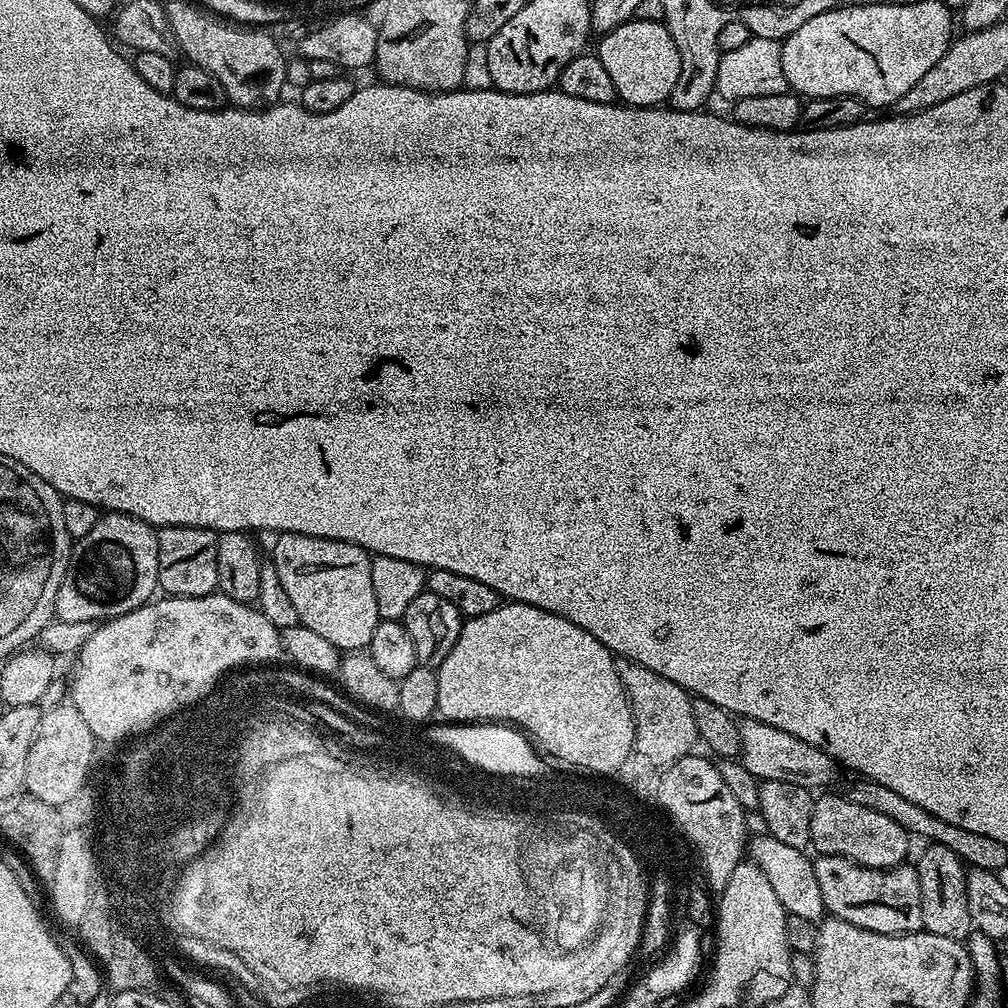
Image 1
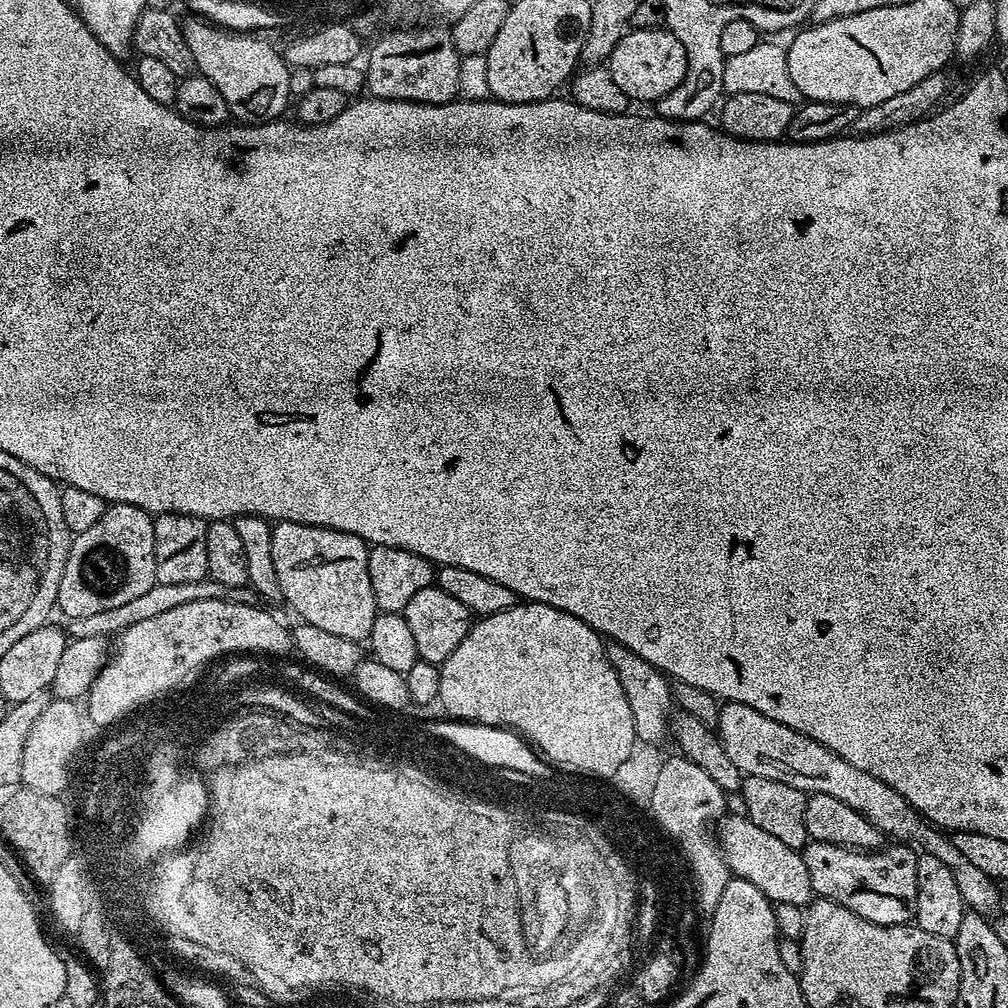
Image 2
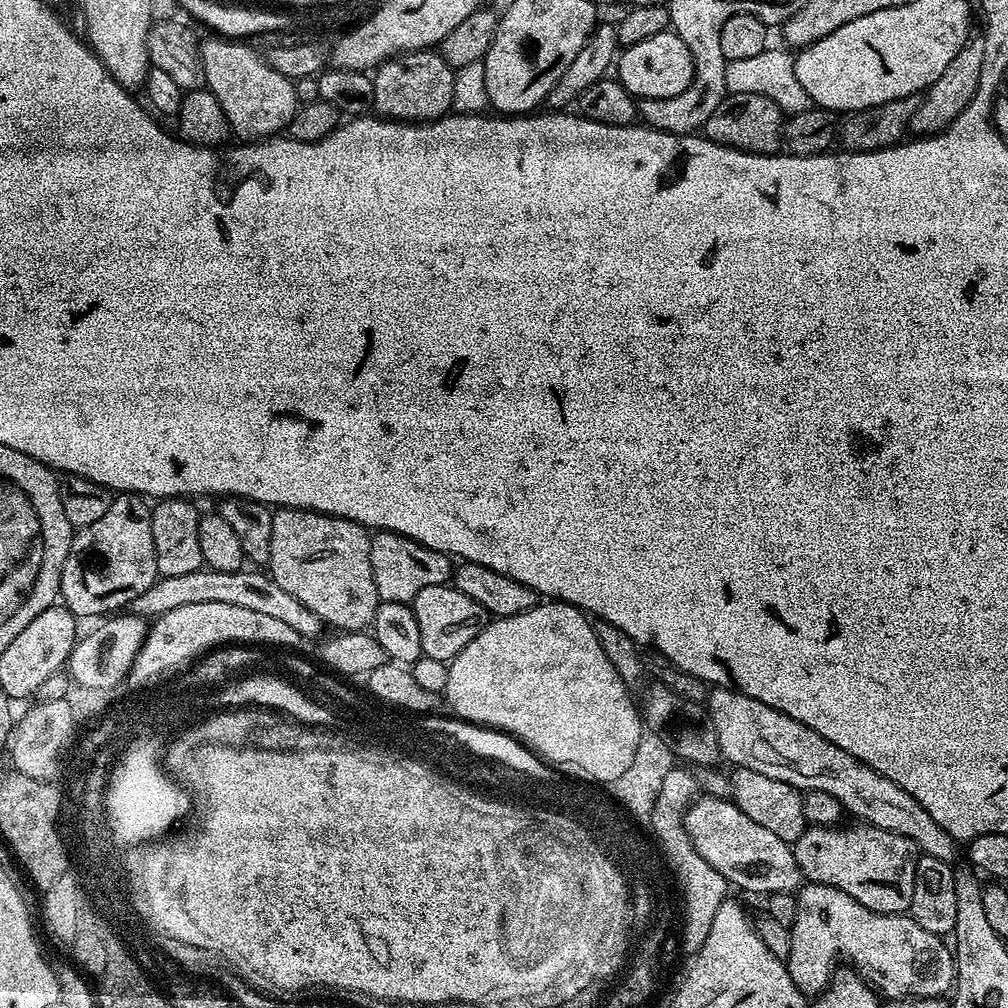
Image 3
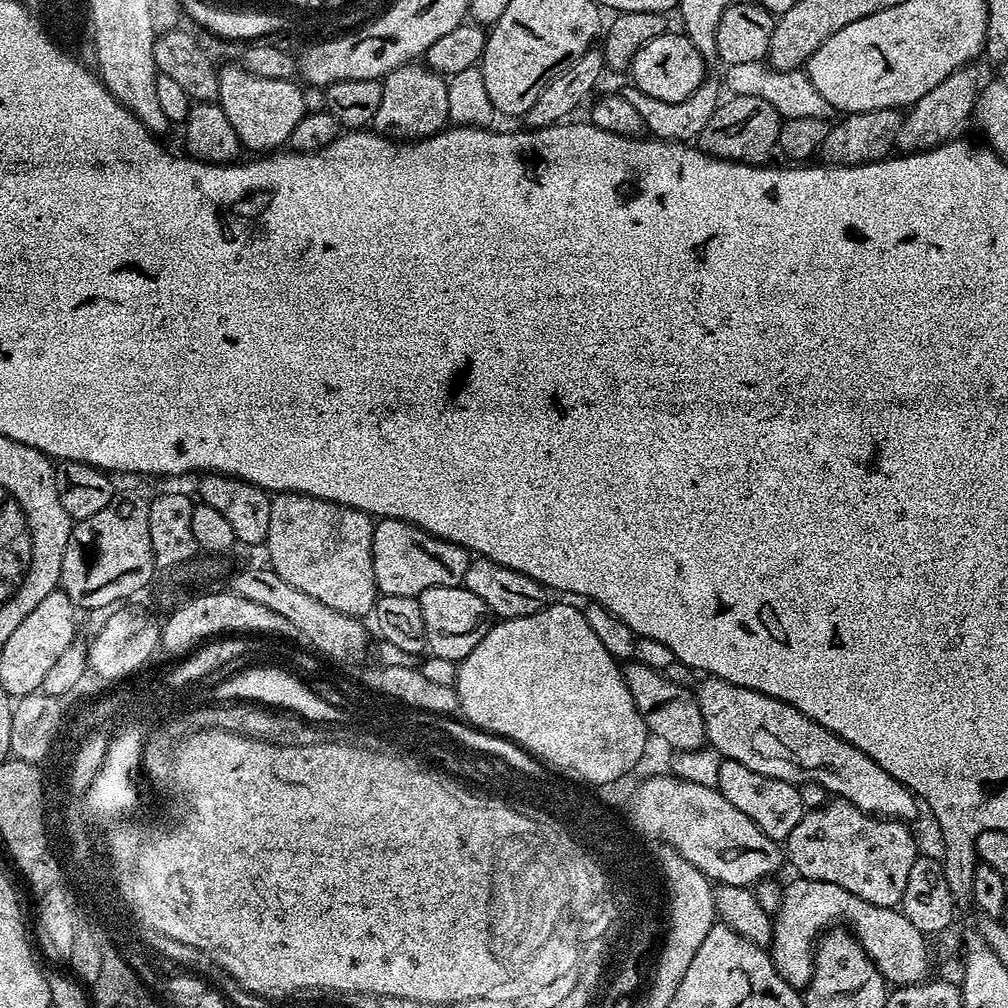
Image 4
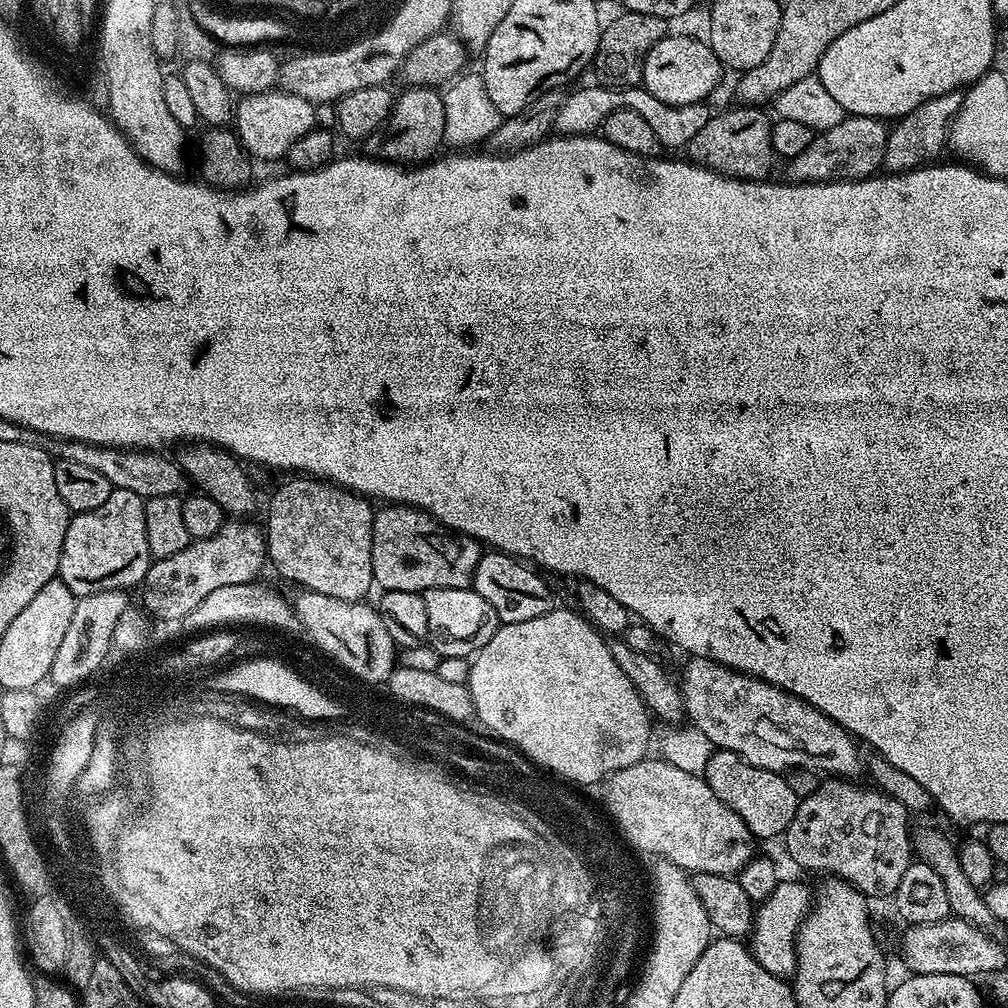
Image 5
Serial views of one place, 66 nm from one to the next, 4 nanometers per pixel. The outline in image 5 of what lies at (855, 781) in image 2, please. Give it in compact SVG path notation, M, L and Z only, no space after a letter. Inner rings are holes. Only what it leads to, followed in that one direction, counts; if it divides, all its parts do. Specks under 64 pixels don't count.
M691 657L680 677L684 711L689 723L701 730L709 738L715 749L729 748L746 762L762 770L787 773L789 770L803 770L817 774L827 774L836 778L856 778L862 772L860 752L852 733L838 726L826 714L810 706L797 696L790 695L784 689L768 684L757 676L748 676L744 672L733 672L731 668L714 663L712 660Z

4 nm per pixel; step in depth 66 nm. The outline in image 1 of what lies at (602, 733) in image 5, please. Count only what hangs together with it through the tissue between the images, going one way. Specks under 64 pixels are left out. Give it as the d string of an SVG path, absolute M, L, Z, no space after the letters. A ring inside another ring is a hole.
M515 602L501 603L500 607L490 610L490 614L482 614L465 619L462 630L458 634L458 644L440 664L436 672L438 678L438 712L448 722L499 722L501 725L515 726L524 734L534 734L538 742L546 745L546 750L556 752L556 756L576 760L576 765L587 766L587 768L620 768L624 761L624 752L628 752L628 740L635 741L634 718L632 707L628 704L628 695L618 678L616 660L613 653L609 652L594 634L582 630L582 626L574 626L566 618L558 614L550 614L541 608L535 608L529 604L518 604Z

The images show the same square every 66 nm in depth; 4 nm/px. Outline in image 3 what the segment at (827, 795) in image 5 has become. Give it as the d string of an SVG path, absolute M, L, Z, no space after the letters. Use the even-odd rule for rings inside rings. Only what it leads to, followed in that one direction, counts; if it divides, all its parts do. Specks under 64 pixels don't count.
M852 822L849 828L845 826L808 826L805 827L804 833L796 839L795 844L792 845L792 853L794 854L794 862L798 862L800 867L801 877L805 881L813 884L825 884L826 886L834 886L838 890L842 890L870 910L875 912L899 912L901 914L908 912L910 906L910 898L914 898L914 870L916 869L916 862L918 859L918 849L916 843L910 838L906 838L902 834L894 834L890 830L882 830L876 828L872 824L865 824L863 822Z

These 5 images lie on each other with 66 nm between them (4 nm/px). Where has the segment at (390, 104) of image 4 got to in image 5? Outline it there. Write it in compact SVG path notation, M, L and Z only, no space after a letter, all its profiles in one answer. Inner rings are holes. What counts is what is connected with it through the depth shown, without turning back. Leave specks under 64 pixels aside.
M408 86L405 92L395 97L392 113L386 118L383 128L373 132L363 141L367 155L393 164L419 166L435 157L444 144L446 110L443 95L432 86Z

